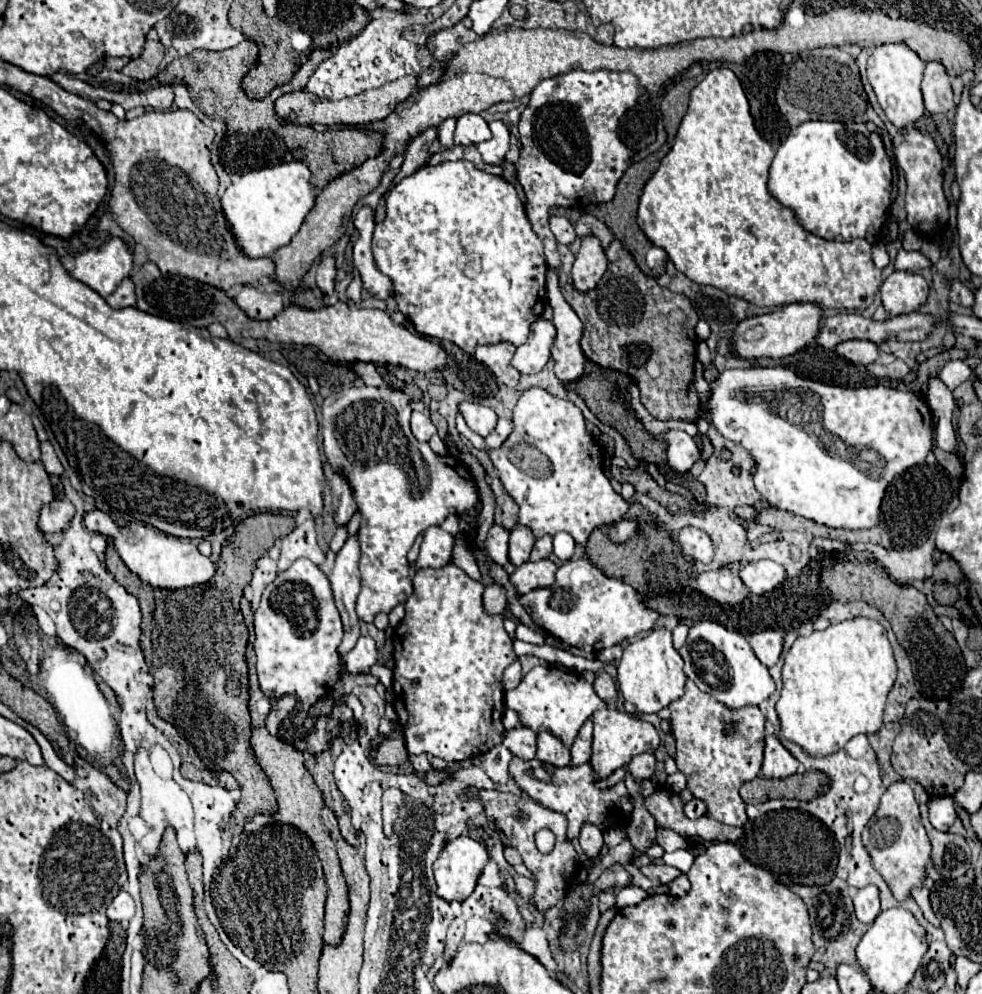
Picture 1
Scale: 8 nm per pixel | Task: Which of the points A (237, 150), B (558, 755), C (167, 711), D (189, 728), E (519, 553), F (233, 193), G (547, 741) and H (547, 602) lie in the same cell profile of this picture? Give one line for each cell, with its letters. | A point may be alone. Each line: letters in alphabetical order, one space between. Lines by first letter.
A
B G
C D
E
F
H

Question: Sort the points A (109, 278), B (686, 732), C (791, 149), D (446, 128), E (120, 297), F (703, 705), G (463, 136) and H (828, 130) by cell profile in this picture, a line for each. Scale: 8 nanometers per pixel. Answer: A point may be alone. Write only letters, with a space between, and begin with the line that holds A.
A
B F
C H
D
E
G

